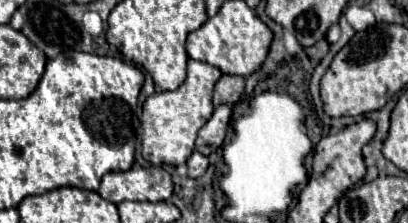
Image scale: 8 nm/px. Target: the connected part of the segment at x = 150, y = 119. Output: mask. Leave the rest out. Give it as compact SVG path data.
M188 61L188 77L176 91L158 91L144 101L142 115L142 155L152 165L180 165L186 163L188 155L194 151L194 141L198 129L210 119L212 89L220 79L220 69L204 61Z

